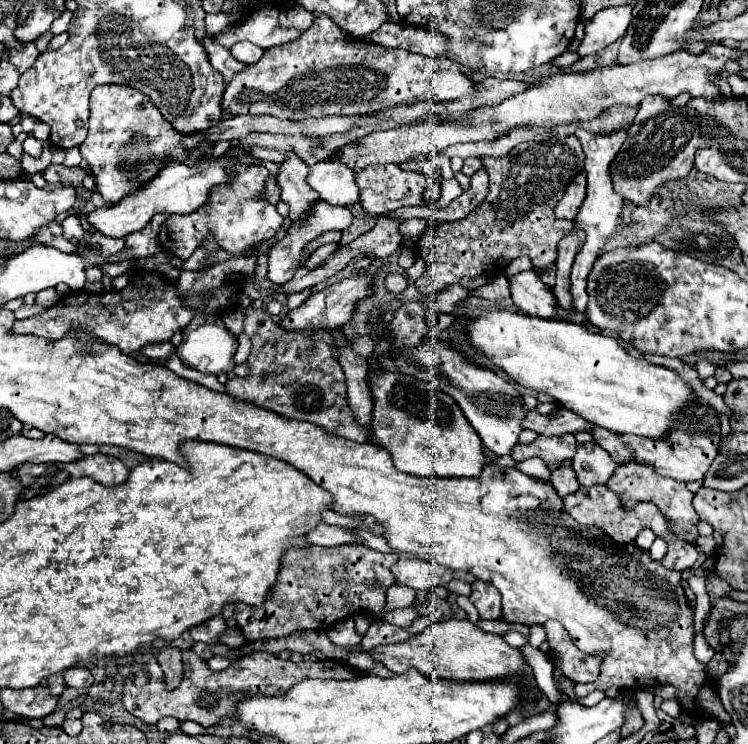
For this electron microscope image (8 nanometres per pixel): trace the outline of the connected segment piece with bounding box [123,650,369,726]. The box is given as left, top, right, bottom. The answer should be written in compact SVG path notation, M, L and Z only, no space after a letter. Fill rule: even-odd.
M183 650L183 680L175 690L169 690L165 680L163 680L162 669L155 656L142 656L135 664L137 668L144 668L149 675L149 681L143 688L137 688L133 684L133 674L127 678L123 686L123 706L127 712L133 716L141 718L147 724L157 724L165 716L175 716L177 720L193 720L201 726L215 726L221 718L233 716L237 710L237 702L249 696L277 696L277 694L287 694L293 684L305 680L305 678L333 678L333 680L349 680L355 676L367 676L369 672L357 670L349 664L343 664L343 660L281 660L277 654L269 652L253 652L249 656L243 656L237 660L237 664L229 666L227 670L213 672L207 668L205 660L201 660L193 650ZM205 694L211 694L215 698L215 706L201 706L201 698ZM223 696L229 702L223 702Z

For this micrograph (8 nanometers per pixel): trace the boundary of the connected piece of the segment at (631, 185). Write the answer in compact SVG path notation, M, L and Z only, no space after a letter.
M645 98L645 102L641 102L639 112L629 126L627 140L611 164L613 188L617 194L621 194L621 198L635 206L647 206L649 198L653 198L653 192L657 192L659 186L689 174L693 168L695 150L705 146L699 136L701 128L693 116L695 112L691 108L673 108L661 98Z

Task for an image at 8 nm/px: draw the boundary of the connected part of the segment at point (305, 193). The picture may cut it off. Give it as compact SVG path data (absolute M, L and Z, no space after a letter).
M289 154L285 162L279 162L279 186L281 186L281 200L289 204L289 218L297 220L303 218L309 210L309 204L319 198L319 194L305 182L307 166L297 158L297 154Z

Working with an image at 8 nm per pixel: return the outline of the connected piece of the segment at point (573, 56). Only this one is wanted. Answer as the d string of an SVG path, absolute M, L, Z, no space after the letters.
M565 52L565 54L561 54L561 56L557 56L551 64L553 66L557 66L557 68L569 68L573 62L577 62L579 60L579 54L577 52Z

